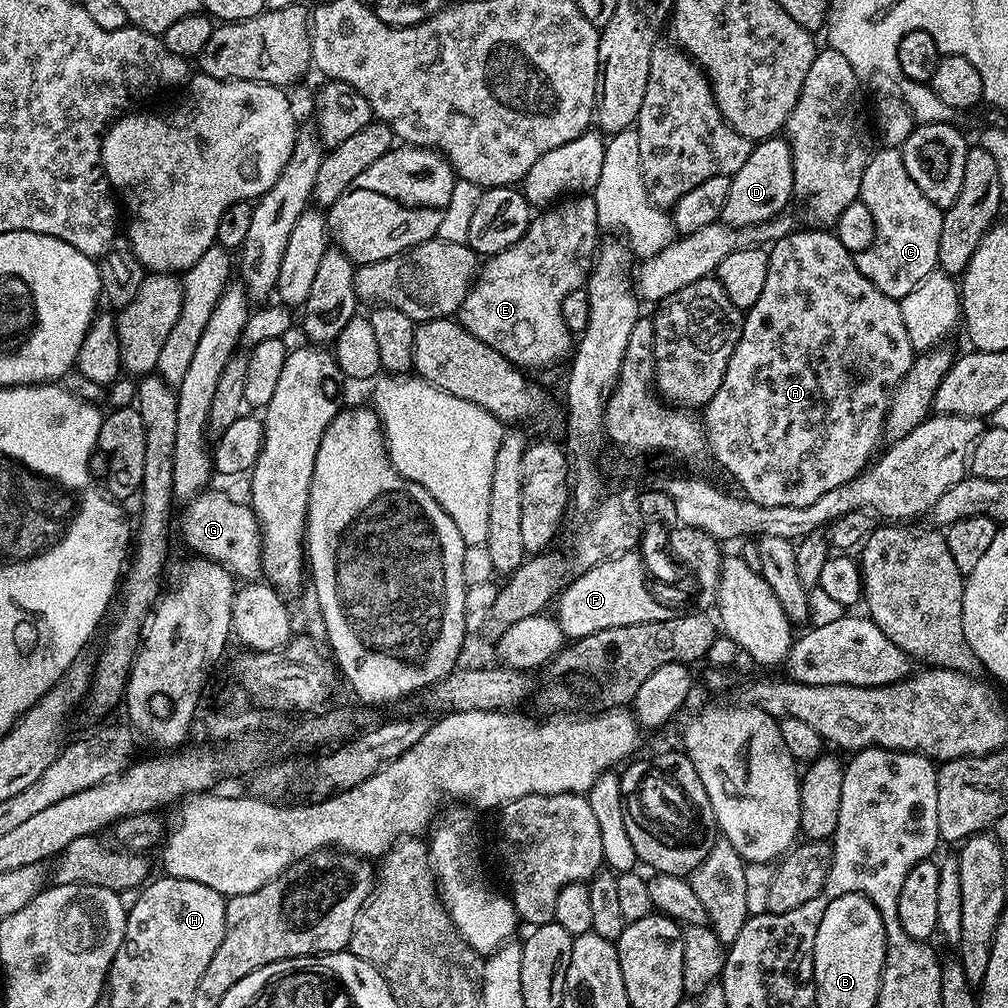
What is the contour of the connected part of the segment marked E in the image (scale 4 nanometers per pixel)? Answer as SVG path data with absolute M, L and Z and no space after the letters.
M576 194L537 211L526 234L522 234L514 246L483 261L478 279L468 291L458 313L461 327L523 370L548 368L559 356L567 357L574 348L574 334L566 322L562 322L562 302L566 294L585 287L601 236L598 206L591 195Z

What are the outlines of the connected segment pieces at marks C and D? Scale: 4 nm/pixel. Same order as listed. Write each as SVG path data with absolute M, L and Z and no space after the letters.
M881 147L873 151L870 162L866 166L866 174L862 174L862 186L860 187L859 200L867 206L870 214L874 214L874 226L876 237L874 242L866 250L855 253L856 265L882 294L886 294L891 300L899 300L910 290L914 290L919 284L938 268L938 238L942 238L942 222L944 212L918 186L914 178L906 170L906 162L902 162L902 154L899 147Z
M779 135L768 137L752 145L750 158L742 162L741 168L733 174L730 194L726 194L726 206L722 206L720 220L732 228L765 224L781 215L788 203L793 203L794 162L787 139Z

